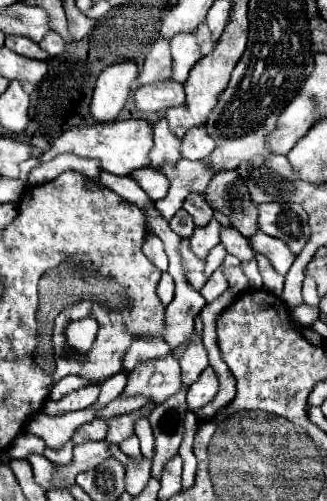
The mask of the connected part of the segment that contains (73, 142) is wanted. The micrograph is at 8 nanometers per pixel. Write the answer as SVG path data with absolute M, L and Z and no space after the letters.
M126 119L126 121L72 127L54 141L54 145L42 155L42 161L50 161L60 153L76 153L80 157L100 159L106 173L130 175L134 169L150 165L148 159L150 149L152 149L152 125L144 119Z

